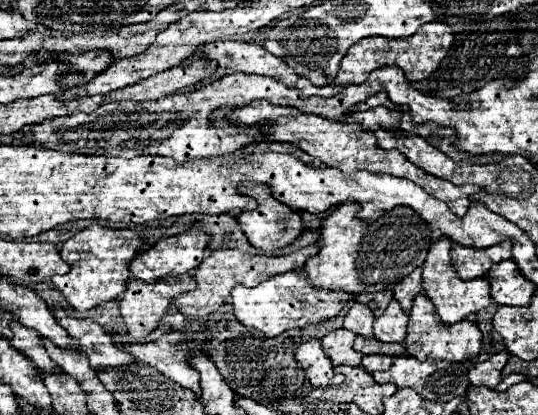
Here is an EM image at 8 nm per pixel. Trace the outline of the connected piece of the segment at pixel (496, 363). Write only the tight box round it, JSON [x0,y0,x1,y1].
[469,352,509,388]

